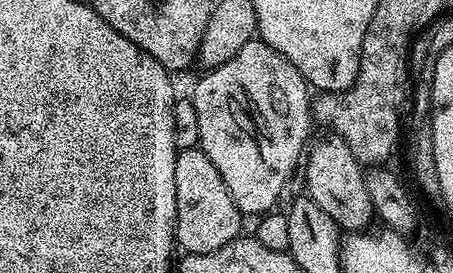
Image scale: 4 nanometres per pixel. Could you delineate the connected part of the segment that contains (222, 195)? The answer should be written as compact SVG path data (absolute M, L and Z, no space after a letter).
M191 147L176 152L174 161L174 185L176 186L176 243L181 252L197 255L198 253L214 253L214 249L222 249L230 241L241 234L242 216L238 205L234 205L234 197L230 197L230 189L226 189L226 181L222 181L222 173L214 169L214 161L206 157L199 147Z

